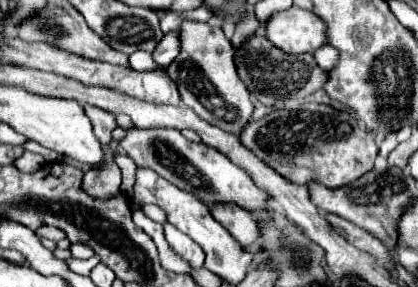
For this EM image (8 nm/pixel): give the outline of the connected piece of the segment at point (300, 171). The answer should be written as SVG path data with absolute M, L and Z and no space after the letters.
M306 102L292 110L274 110L256 122L252 120L242 128L240 140L284 178L290 178L298 184L318 180L328 188L344 186L346 182L354 182L354 178L370 172L378 156L374 132L358 124L350 112L316 102Z

